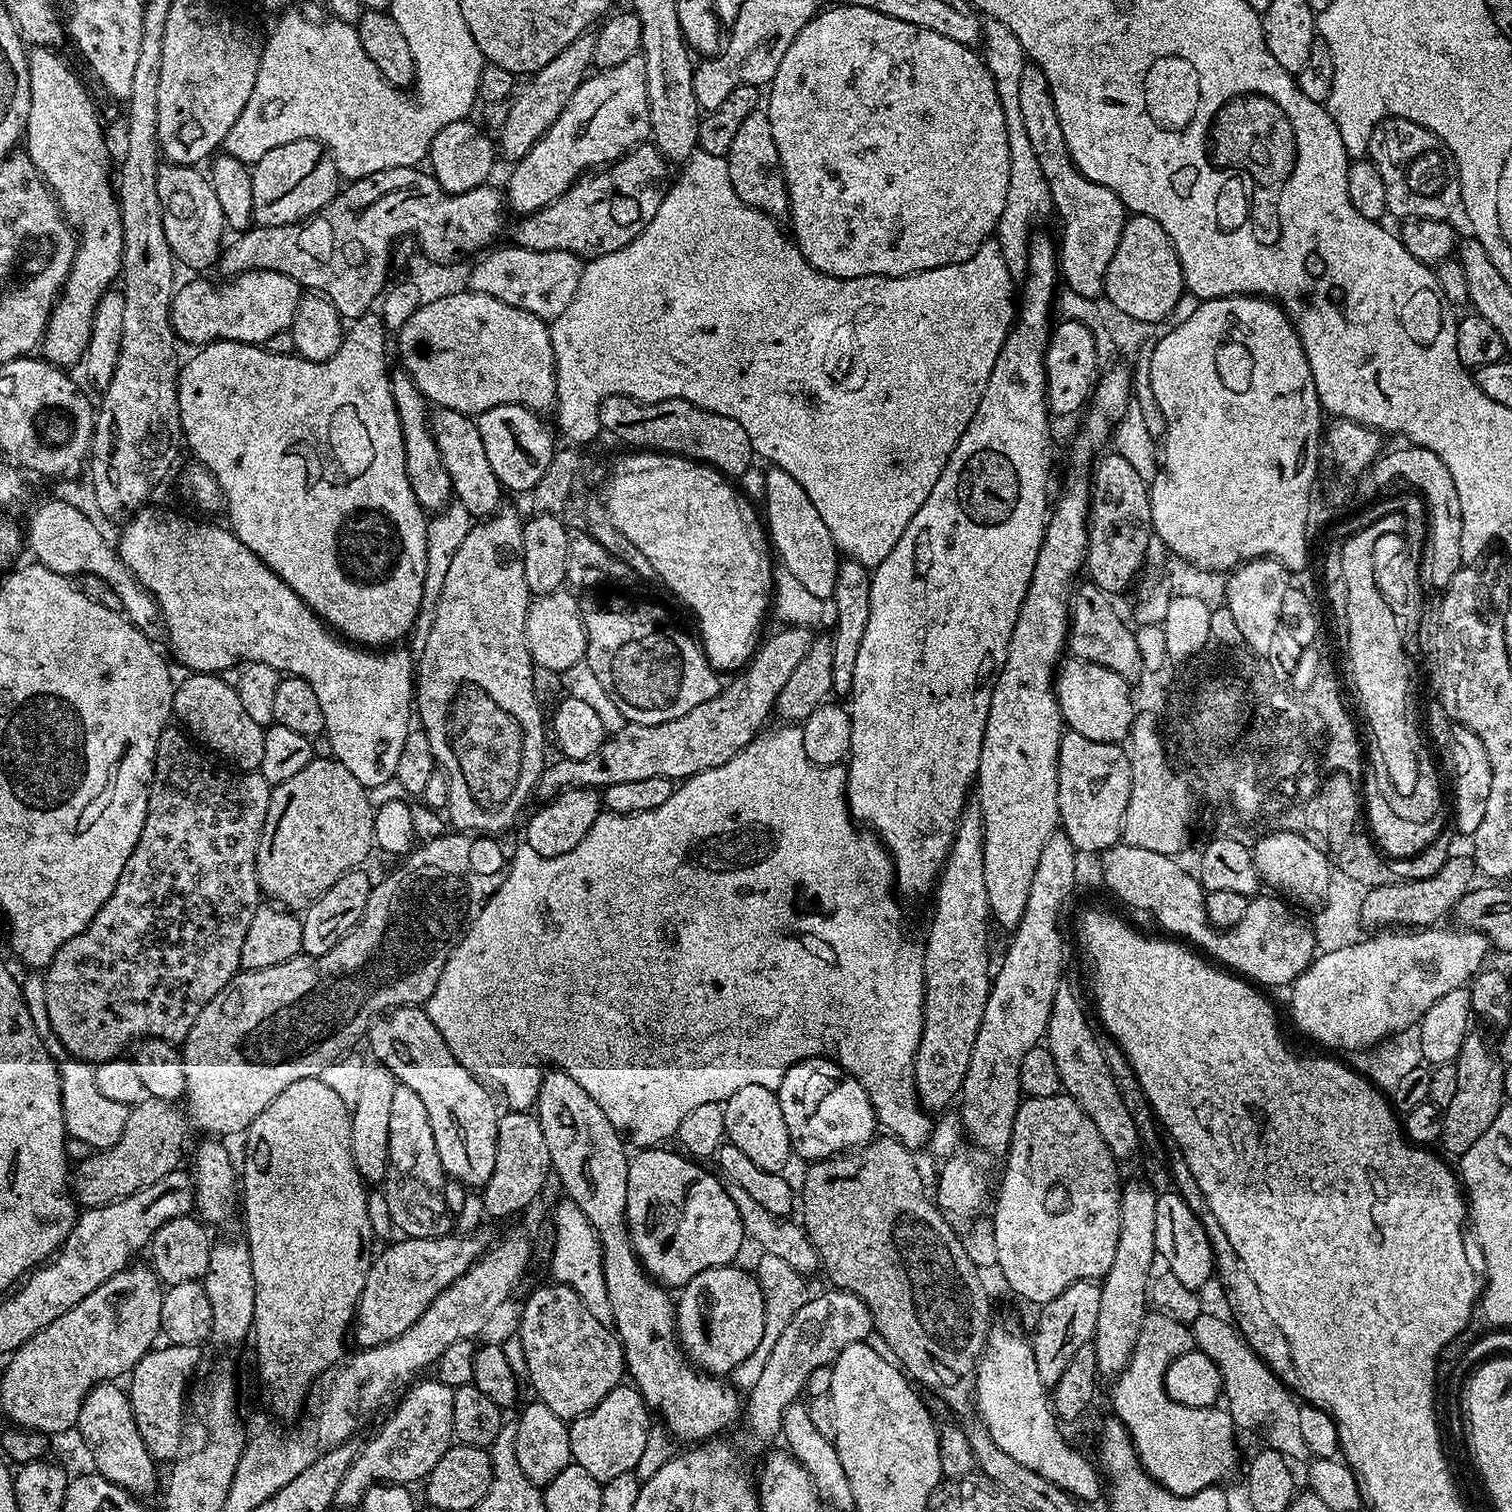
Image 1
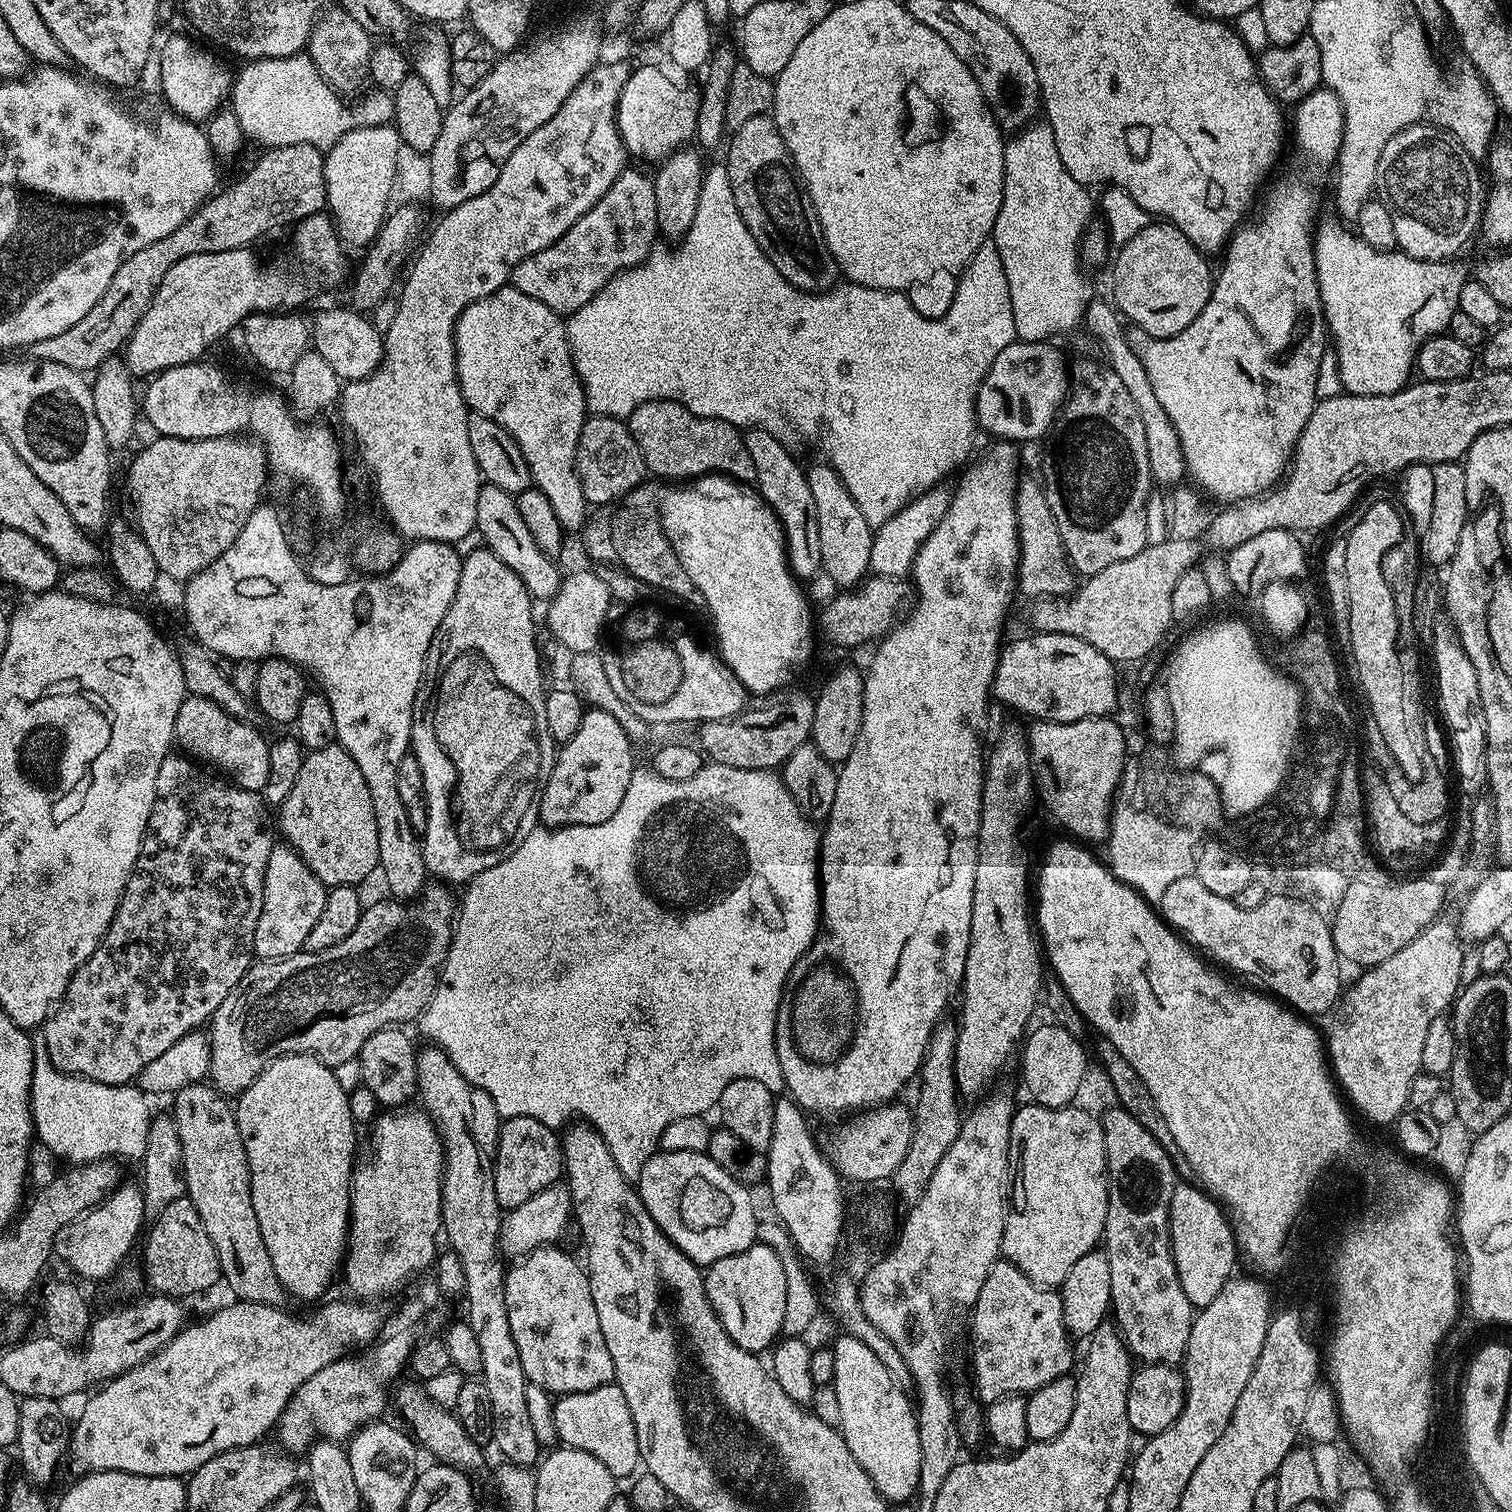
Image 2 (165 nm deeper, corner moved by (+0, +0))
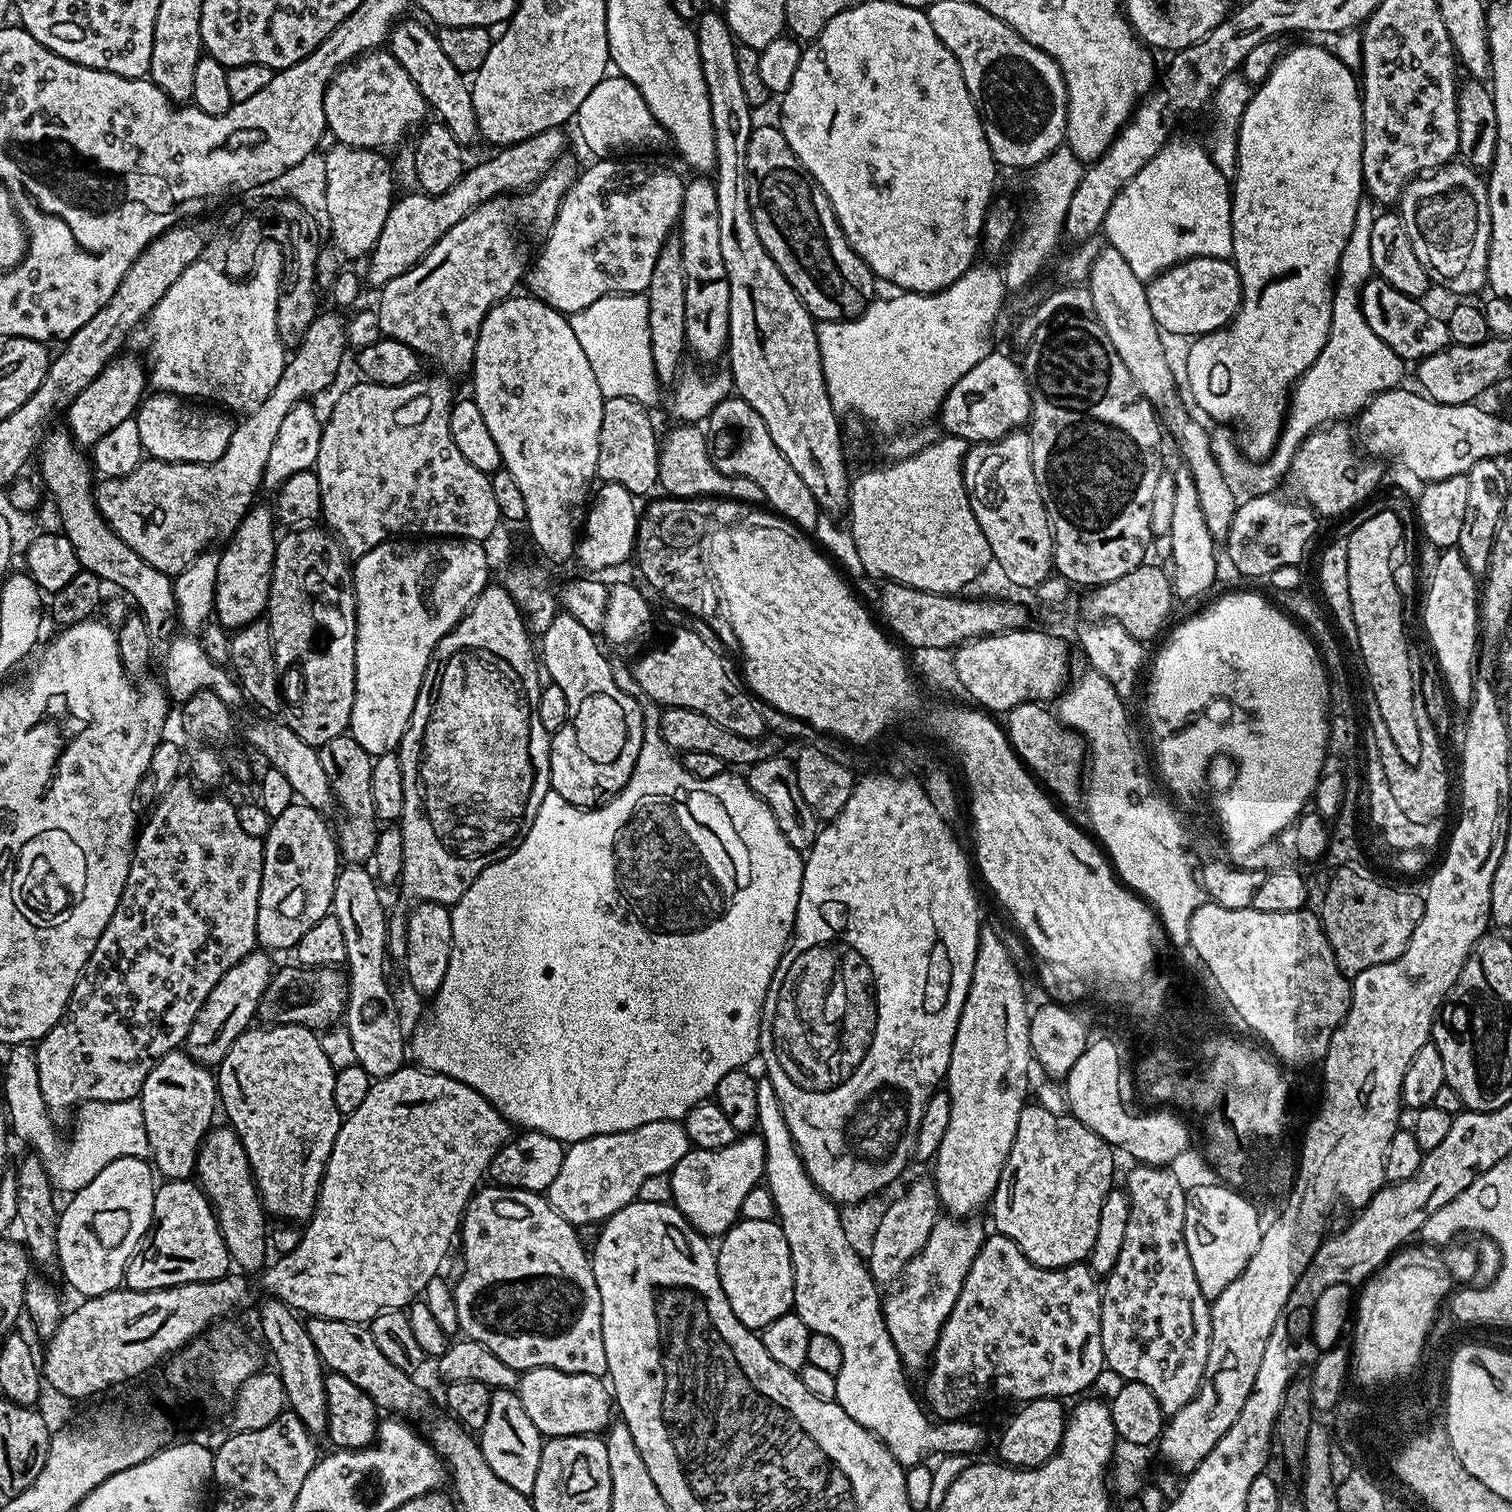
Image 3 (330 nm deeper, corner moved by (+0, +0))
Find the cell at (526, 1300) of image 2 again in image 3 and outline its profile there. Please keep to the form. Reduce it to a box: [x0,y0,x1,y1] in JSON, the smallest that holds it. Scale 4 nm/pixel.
[452,1186,608,1378]

